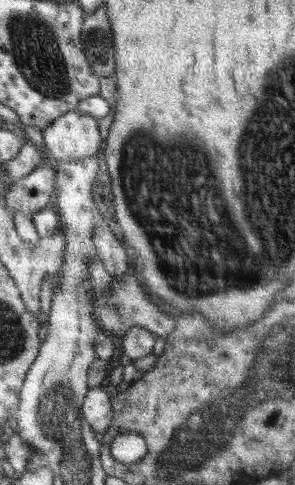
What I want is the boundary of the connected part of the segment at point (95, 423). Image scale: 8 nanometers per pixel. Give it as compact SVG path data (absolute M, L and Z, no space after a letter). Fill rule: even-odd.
M101 386L90 389L82 409L84 409L84 417L95 431L104 433L112 425L114 419L112 402L108 391L101 389Z

